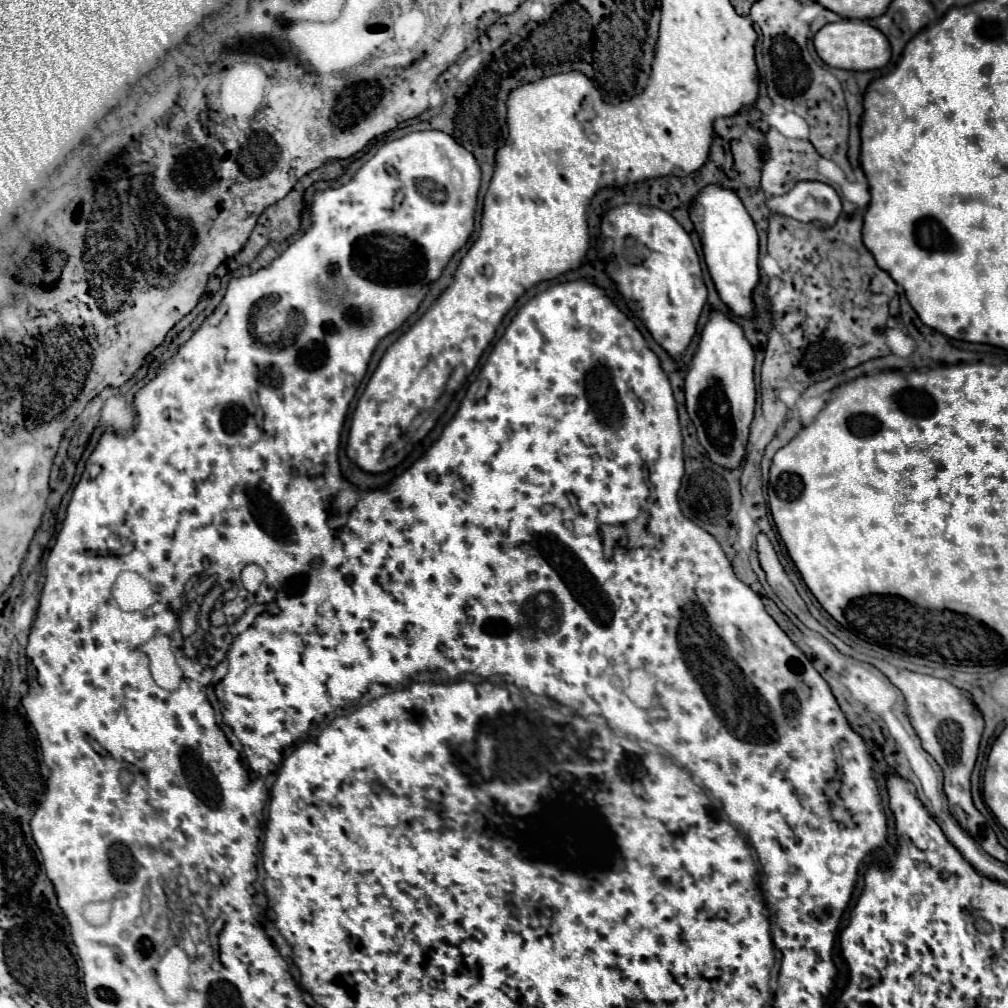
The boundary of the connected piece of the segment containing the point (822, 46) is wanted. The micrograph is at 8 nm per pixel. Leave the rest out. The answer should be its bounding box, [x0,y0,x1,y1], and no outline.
[814,19,890,71]

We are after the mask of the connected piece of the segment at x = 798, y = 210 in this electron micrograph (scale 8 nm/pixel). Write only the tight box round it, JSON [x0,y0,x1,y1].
[766,181,842,225]

